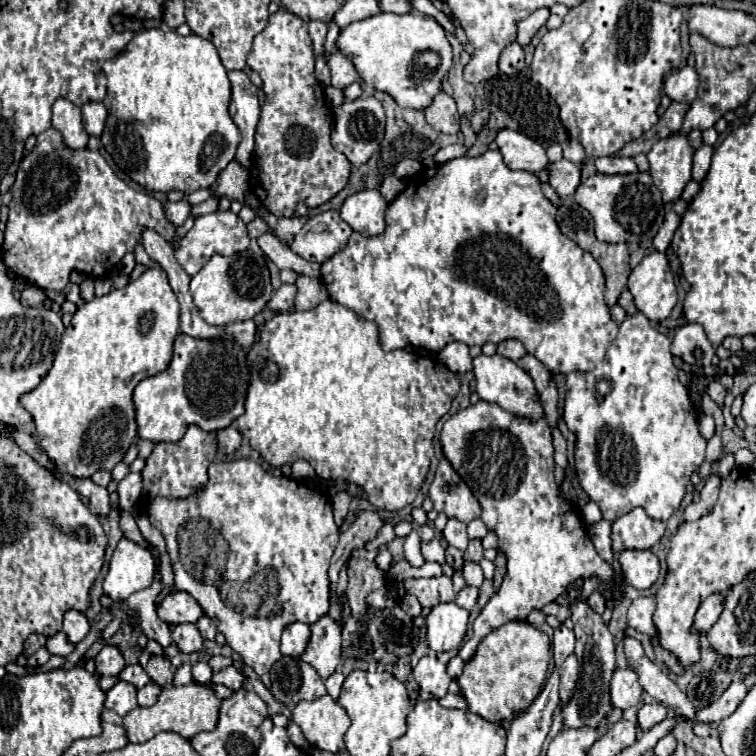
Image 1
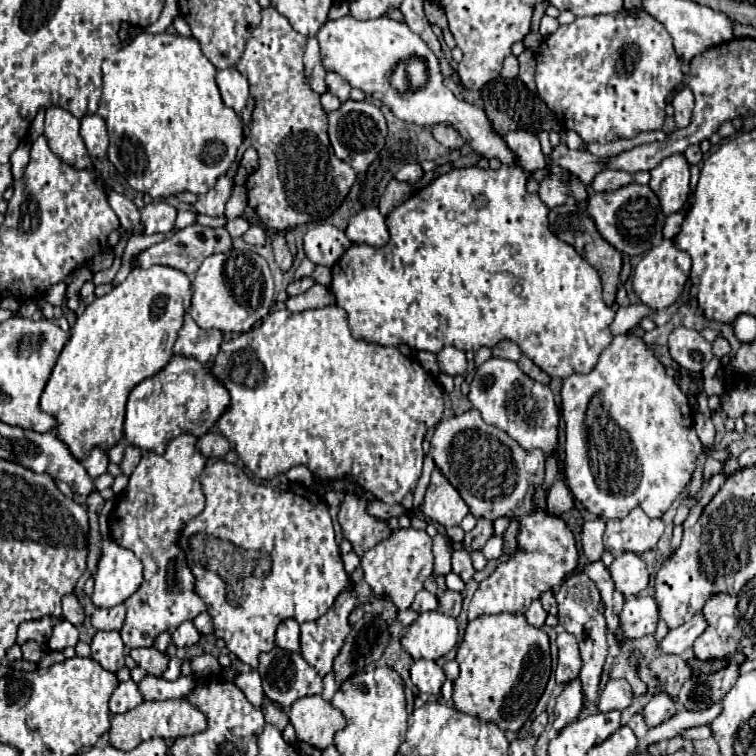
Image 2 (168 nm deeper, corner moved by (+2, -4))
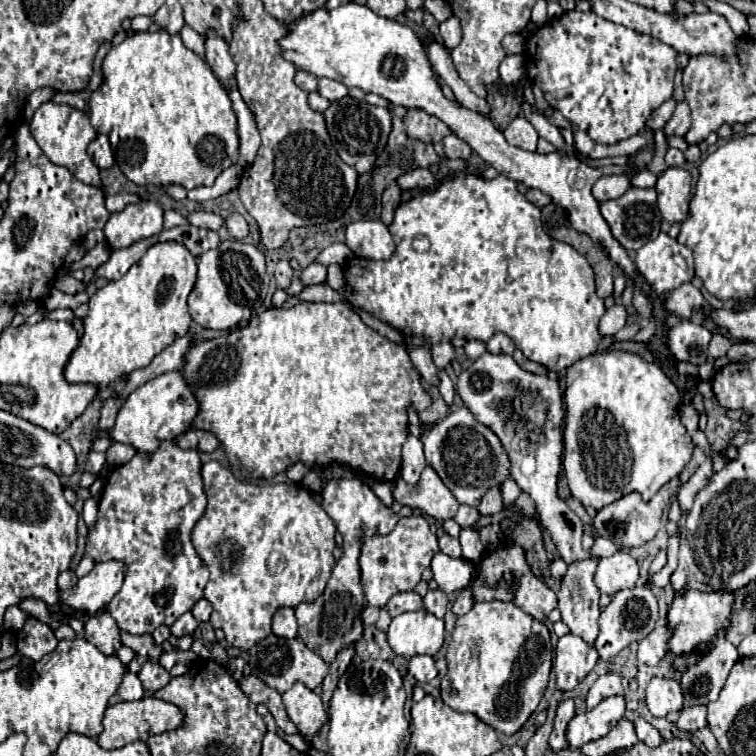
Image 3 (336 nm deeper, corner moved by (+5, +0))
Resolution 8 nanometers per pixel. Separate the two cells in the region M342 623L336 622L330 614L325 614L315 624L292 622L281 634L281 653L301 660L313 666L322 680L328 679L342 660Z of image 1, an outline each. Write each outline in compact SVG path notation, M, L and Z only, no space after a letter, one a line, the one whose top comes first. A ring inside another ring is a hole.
M327 613L309 627L310 640L301 660L313 666L320 678L326 680L342 660L342 623Z
M292 622L281 634L281 653L293 658L302 657L310 640L310 627L303 622Z

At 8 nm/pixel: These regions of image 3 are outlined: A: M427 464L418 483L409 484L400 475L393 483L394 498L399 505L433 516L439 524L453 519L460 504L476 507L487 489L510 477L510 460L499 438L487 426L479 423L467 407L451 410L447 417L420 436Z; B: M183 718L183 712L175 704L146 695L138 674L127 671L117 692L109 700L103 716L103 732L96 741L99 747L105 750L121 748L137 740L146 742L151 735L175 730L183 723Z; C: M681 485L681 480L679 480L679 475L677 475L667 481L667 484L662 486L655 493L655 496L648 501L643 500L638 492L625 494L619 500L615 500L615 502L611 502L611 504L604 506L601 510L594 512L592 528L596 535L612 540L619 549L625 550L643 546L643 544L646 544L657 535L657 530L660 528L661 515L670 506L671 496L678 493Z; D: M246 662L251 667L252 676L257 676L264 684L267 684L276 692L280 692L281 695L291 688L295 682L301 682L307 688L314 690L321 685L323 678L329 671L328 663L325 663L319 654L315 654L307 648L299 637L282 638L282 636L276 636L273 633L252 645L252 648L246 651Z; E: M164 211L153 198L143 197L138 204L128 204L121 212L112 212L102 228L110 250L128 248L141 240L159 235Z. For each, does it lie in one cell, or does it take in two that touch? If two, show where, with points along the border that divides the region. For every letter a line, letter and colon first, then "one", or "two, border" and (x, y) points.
A: two, border (427, 465), (432, 468), (459, 504)
B: two, border (146, 695), (140, 699), (119, 701), (108, 705)
C: one
D: one
E: one

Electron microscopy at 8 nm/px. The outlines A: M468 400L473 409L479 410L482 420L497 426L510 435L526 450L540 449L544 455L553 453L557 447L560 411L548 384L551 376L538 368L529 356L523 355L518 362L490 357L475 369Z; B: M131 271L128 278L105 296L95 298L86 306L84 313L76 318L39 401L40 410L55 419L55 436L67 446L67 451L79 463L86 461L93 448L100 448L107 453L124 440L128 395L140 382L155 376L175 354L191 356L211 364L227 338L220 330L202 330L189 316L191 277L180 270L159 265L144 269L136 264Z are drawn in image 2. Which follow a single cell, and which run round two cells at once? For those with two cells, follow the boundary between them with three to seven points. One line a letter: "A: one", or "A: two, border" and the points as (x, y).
A: two, border (517, 362), (517, 365), (532, 379), (547, 385)
B: two, border (187, 311), (182, 315), (182, 324), (172, 346), (173, 354)

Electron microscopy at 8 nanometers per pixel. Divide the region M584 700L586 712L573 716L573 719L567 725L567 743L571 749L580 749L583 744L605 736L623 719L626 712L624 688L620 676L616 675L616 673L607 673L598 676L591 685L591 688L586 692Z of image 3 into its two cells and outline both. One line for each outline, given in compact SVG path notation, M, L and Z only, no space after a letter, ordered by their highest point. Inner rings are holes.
M607 673L598 676L584 697L586 710L591 710L608 696L624 695L624 688L620 676Z
M624 695L608 696L599 705L576 714L567 725L567 743L571 749L605 736L615 727L626 712Z

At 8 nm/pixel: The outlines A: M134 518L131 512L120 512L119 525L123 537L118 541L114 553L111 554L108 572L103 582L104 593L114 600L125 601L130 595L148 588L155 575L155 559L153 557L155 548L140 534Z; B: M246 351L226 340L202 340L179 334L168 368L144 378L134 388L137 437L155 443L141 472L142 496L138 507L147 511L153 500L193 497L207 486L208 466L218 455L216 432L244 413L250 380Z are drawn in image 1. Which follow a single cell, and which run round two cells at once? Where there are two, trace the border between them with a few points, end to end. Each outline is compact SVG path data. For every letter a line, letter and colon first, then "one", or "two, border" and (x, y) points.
A: two, border (123, 537), (125, 536), (140, 546), (154, 552)
B: two, border (215, 433), (191, 424), (177, 441), (160, 441), (155, 443)

